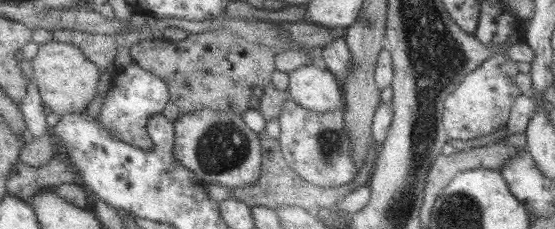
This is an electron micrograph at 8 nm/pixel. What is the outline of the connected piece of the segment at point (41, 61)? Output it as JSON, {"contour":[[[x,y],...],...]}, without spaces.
{"contour":[[[52,39],[39,45],[29,61],[41,101],[49,106],[52,112],[61,115],[84,111],[88,102],[94,98],[98,76],[101,72],[80,52],[77,46]]]}

